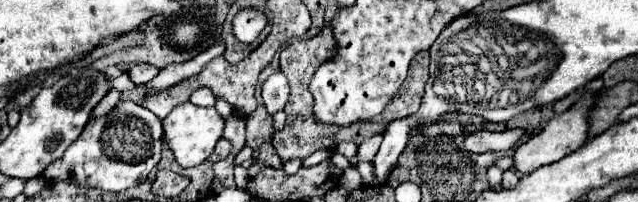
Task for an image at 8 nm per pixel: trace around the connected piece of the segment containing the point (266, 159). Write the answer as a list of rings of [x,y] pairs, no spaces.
[[[266,143],[266,145],[260,147],[258,165],[260,165],[260,167],[280,167],[280,165],[282,165],[282,159],[278,157],[276,149],[272,147],[272,143]]]

